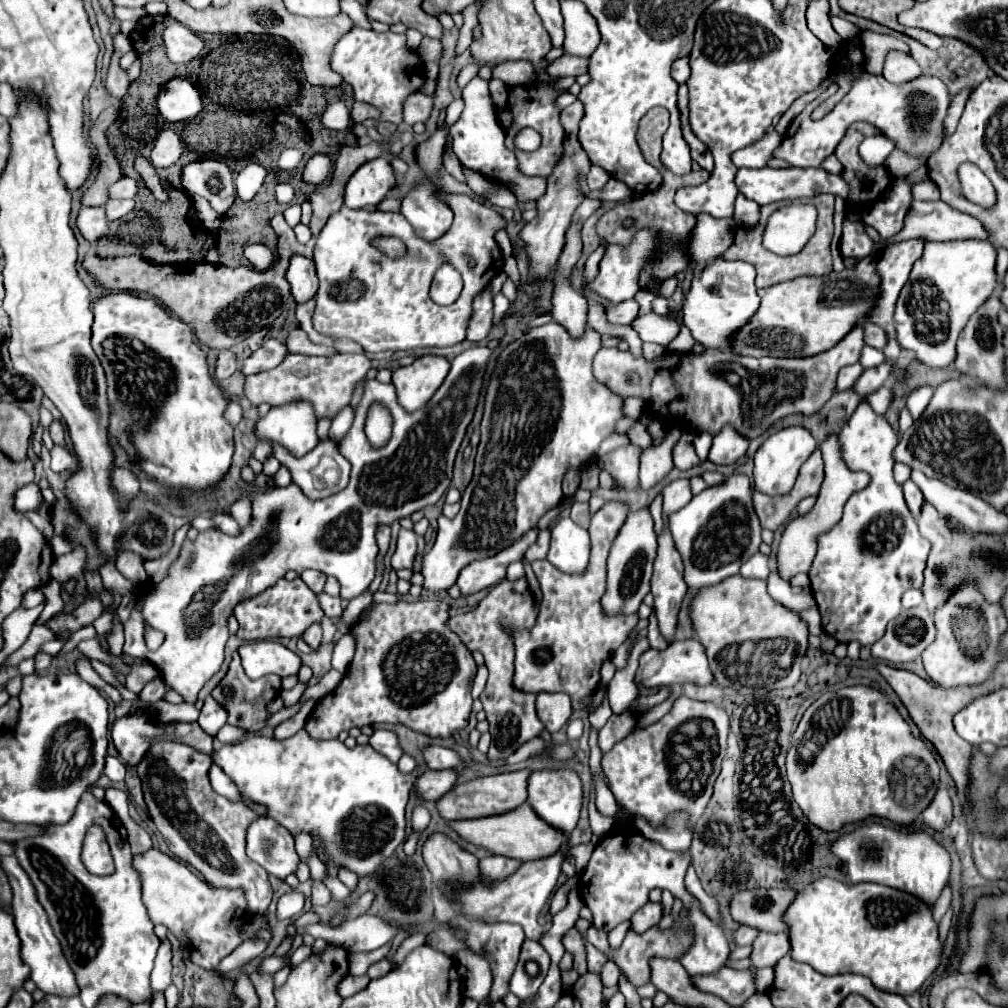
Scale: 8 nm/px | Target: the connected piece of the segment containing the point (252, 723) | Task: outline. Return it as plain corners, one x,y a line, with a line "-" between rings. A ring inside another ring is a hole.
235,652
233,654
233,660
229,664
229,670
227,674
223,676
223,680
219,682
219,686
215,686
215,690
211,692
211,696
215,696
215,700
219,700
219,704
223,704
223,708
229,712
229,720
227,724
233,724
233,726
241,726
245,728
247,732
257,732
261,730
265,724
265,718
269,716
265,706
269,700
277,698
281,692
281,678
277,678
275,674
269,674
265,678
259,678
259,680
251,680
247,678
243,666
241,666
241,658
239,654

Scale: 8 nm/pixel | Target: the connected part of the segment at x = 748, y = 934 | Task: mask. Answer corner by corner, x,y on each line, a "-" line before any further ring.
741,926
739,930
735,930
731,934
731,938
737,942
737,946
747,946
747,944
753,944
753,940
759,936
759,930
757,928
751,928
751,926

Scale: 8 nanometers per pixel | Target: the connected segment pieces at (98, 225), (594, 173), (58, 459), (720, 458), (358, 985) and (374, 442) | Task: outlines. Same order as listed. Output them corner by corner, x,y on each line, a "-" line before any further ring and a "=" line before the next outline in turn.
103,206
81,208
79,218
77,218
77,226
79,226
81,234
85,236
85,240
97,242
109,230
109,218
105,214
105,208
=
593,166
593,168
589,170
589,174
587,174
589,190
601,190
610,178
611,175
609,172
605,172
605,170
603,170
603,168
599,168
599,166
=
53,446
51,448
51,470
61,472
61,470
71,470
75,468
75,456
71,454
69,446
=
723,428
721,434
713,438
711,450
709,450
709,462
713,464
733,464
747,452
749,440
743,436
737,436
733,428
=
347,976
337,984
337,994
341,998
349,998
351,994
365,988
365,982
369,982
369,976
=
371,404
365,420
365,436
373,448
381,448
389,442
393,418
383,404

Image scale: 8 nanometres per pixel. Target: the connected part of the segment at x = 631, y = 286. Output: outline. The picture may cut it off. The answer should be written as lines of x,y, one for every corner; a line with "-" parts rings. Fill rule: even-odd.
643,230
643,232
637,232
637,236
633,238
631,246
619,246
619,244
607,244
607,252
599,264
599,272
593,282
589,282
589,290
599,293
599,296
607,299
611,304
617,304
625,300
634,298
639,290
637,286
637,278
639,278
639,270
643,266
647,266
647,260
653,252
653,246
655,246
655,240
653,236

